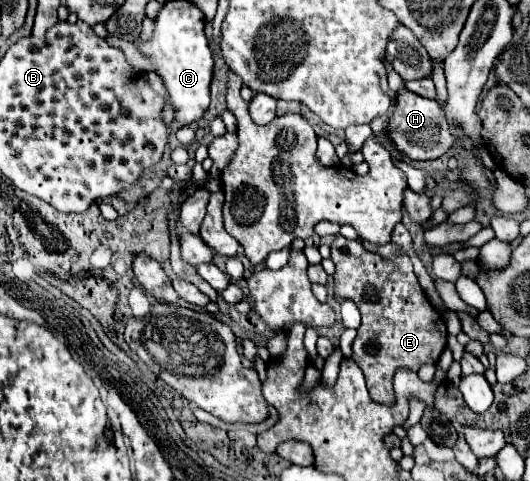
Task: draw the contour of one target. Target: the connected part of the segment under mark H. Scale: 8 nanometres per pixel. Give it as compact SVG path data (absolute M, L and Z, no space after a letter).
M398 89L396 93L396 105L392 107L392 113L386 123L386 133L394 147L412 161L430 161L442 157L452 145L454 137L450 133L450 123L444 117L444 109L436 99L420 97L408 89Z

